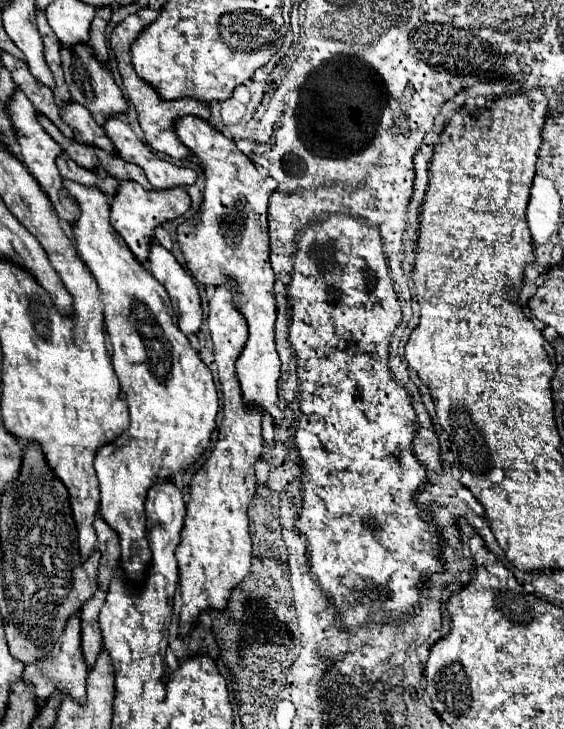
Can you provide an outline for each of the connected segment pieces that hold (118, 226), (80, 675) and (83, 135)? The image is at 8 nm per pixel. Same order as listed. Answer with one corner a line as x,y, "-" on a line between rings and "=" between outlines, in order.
122,182
118,194
112,198
110,204
110,224
112,228
126,240
130,252
138,262
148,260
148,252
154,240
154,230
164,222
170,222
190,210
190,196
184,188
170,188
170,190
144,190
136,182
=
72,616
66,624
64,634
58,638
58,642
54,644
50,656
42,662
36,664
26,664
24,668
24,680
30,680
30,684
34,684
34,696
36,696
36,704
38,708
42,708
42,700
48,700
54,690
68,694
70,698
74,698
74,702
86,702
86,676
88,676
88,668
86,662
82,660
82,650
80,650
80,618
=
70,102
60,112
62,112
64,122
74,130
74,136
78,142
102,148
108,154
116,154
112,142
104,136
104,130
98,128
98,124
90,116
90,112
86,112
86,108
82,108
76,102

